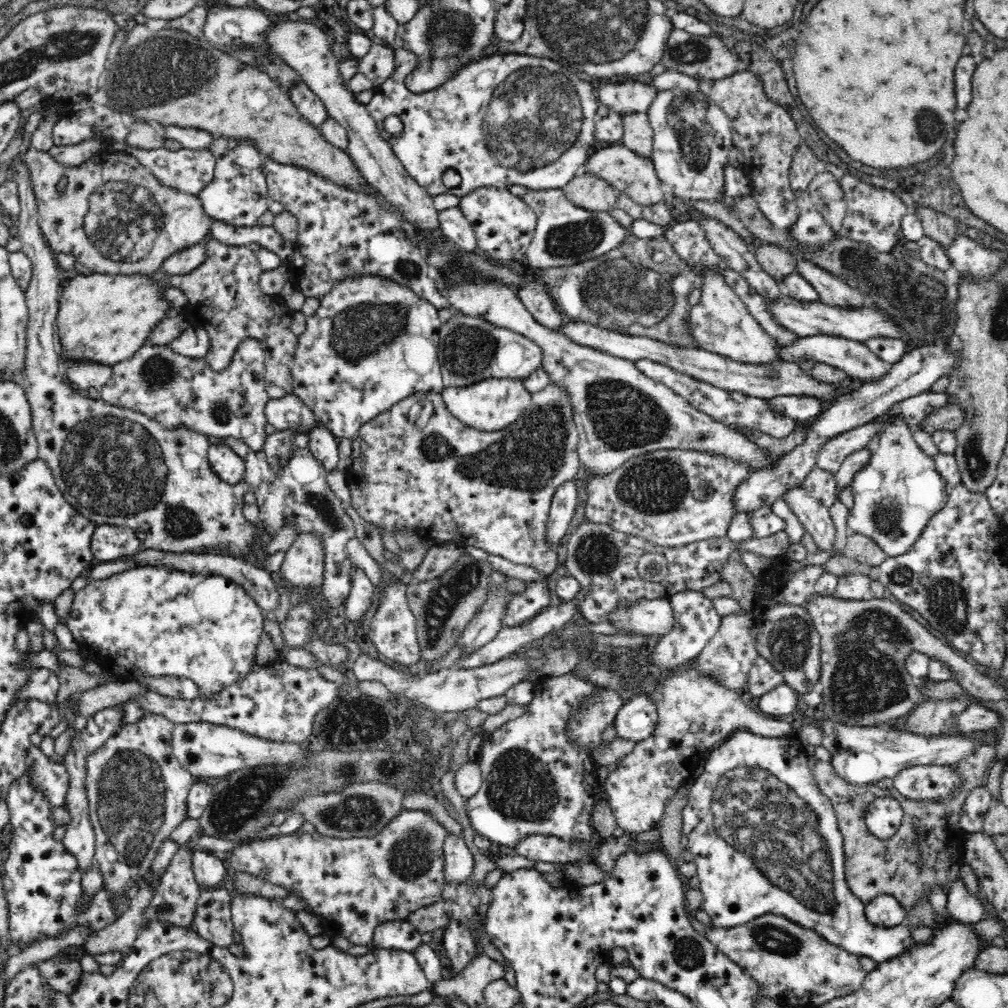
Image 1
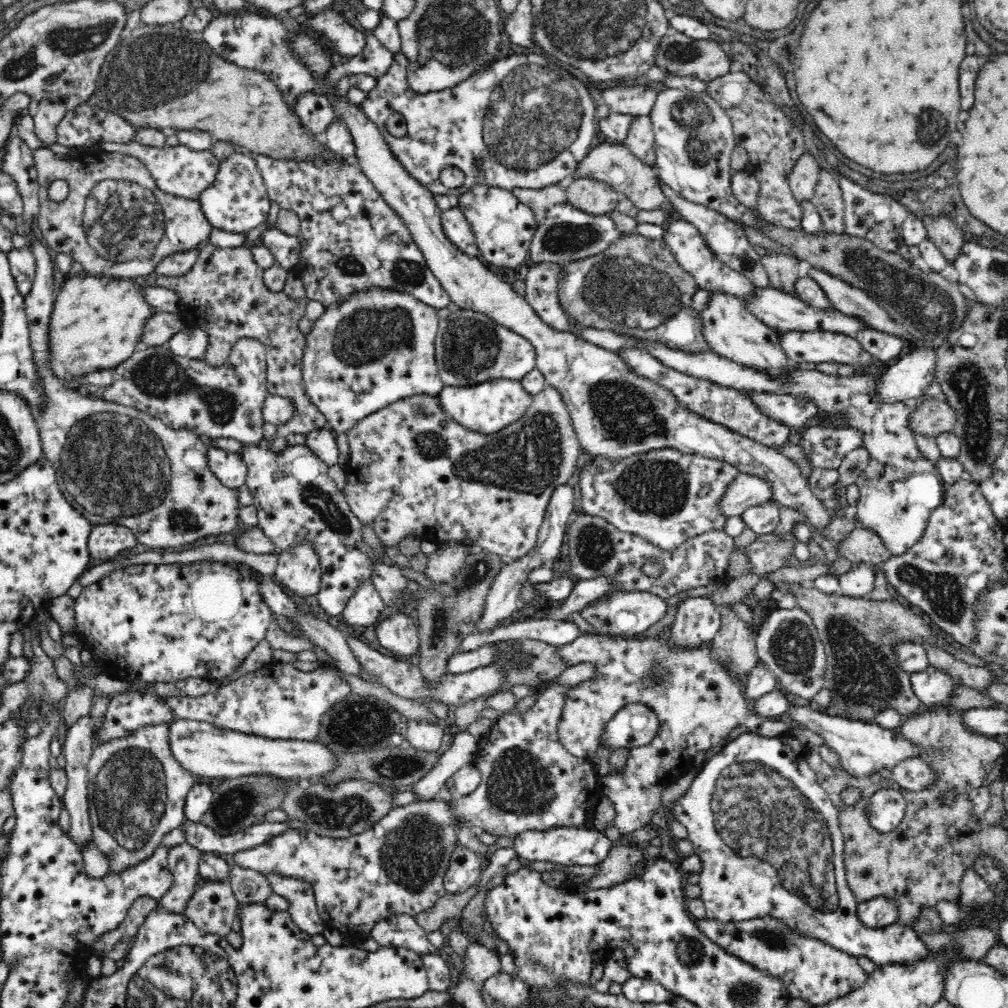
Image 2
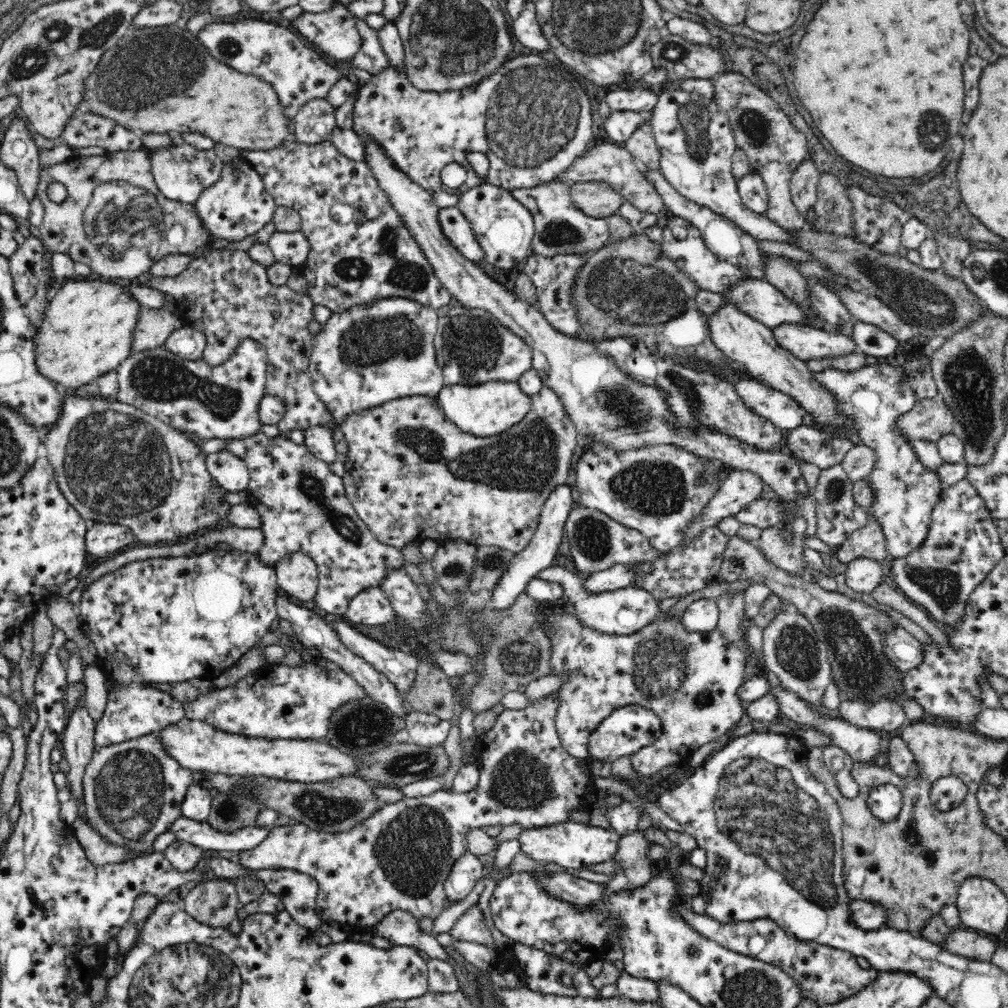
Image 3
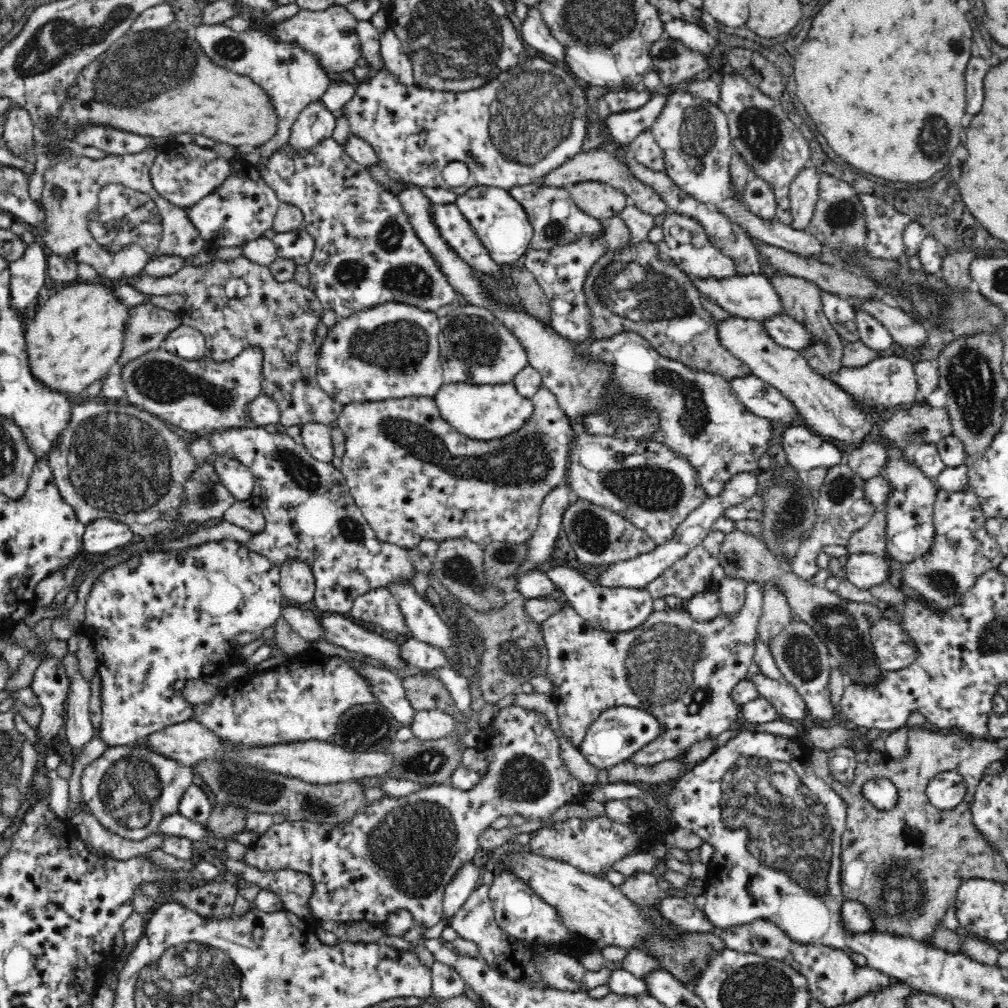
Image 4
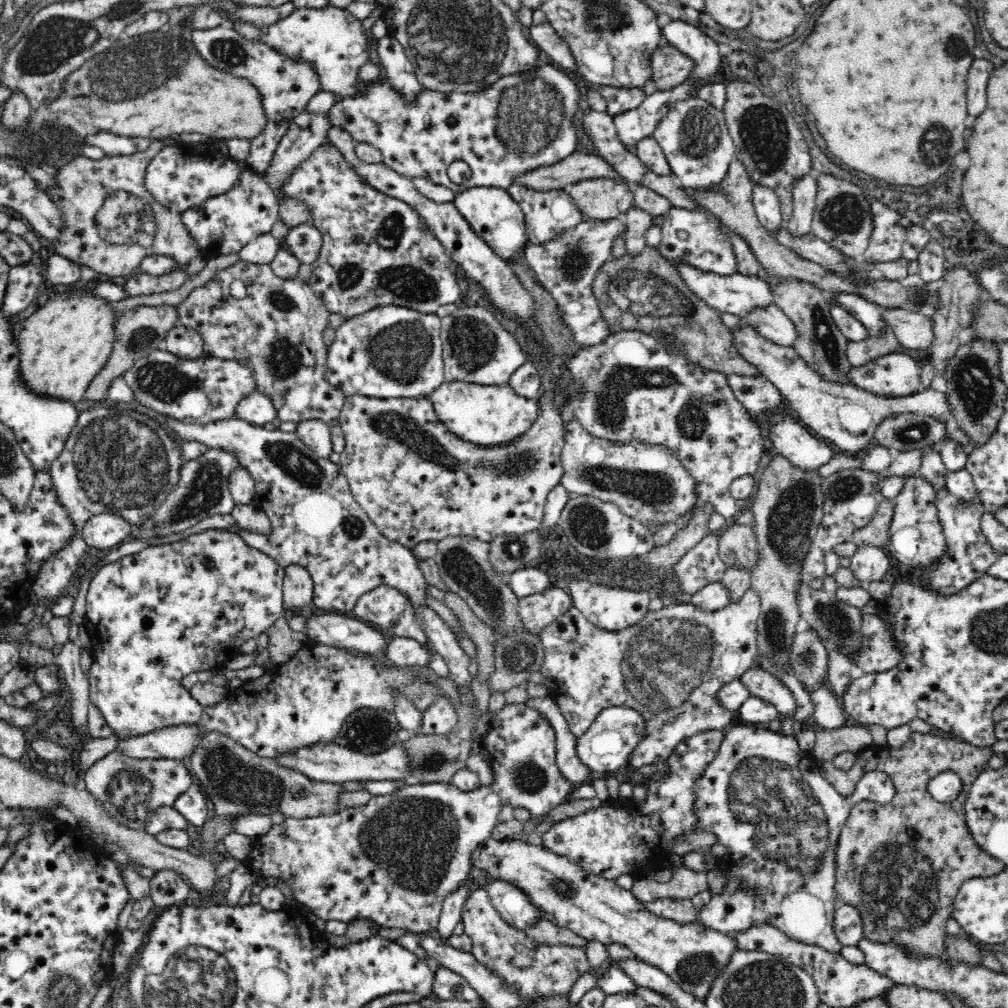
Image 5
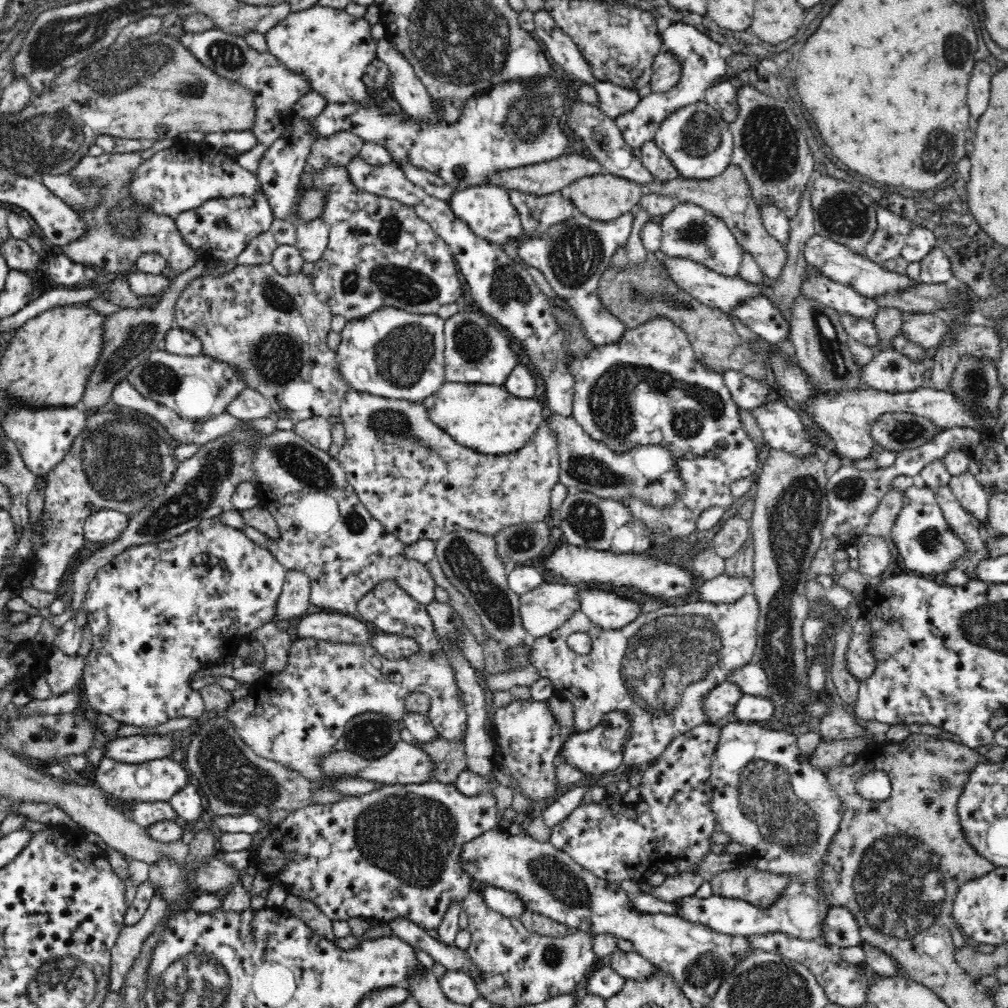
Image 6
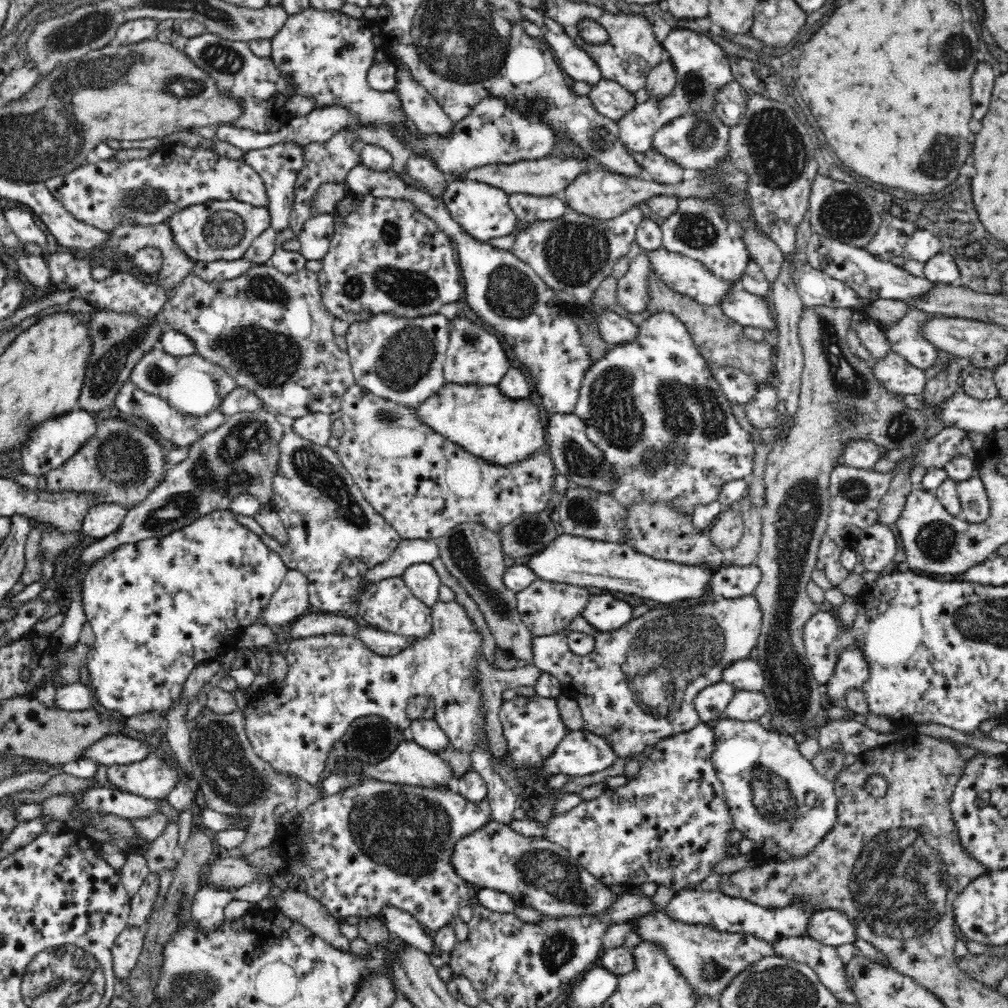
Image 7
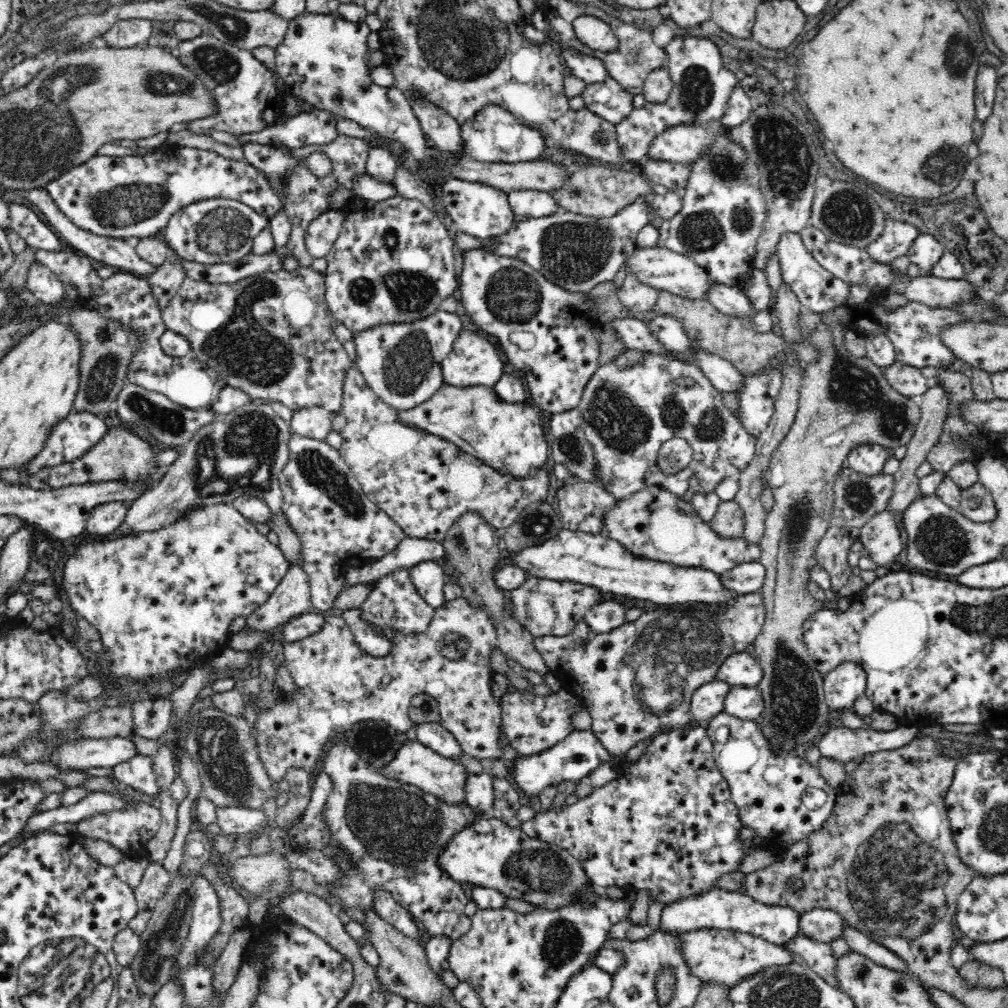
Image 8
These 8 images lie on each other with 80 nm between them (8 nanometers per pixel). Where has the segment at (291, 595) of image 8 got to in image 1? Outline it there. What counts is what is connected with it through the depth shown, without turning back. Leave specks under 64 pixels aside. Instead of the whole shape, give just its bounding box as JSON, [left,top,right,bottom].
[281,533,326,588]

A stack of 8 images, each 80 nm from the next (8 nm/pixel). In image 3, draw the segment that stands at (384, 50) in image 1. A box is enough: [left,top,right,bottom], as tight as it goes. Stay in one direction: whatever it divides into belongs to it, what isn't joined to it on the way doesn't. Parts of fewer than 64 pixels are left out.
[197,18,390,123]

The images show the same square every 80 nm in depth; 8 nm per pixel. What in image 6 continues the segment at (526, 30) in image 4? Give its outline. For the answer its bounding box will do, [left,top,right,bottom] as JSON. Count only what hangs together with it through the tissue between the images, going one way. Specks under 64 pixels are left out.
[533,9,594,84]

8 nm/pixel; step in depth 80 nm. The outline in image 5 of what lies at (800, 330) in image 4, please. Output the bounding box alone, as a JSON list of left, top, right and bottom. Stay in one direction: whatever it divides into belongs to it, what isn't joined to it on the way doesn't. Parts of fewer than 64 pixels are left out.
[744,304,800,348]

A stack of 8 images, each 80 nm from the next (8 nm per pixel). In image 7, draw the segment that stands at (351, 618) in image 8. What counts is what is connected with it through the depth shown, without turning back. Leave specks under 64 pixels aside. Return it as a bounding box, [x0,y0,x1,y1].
[357,627,412,657]

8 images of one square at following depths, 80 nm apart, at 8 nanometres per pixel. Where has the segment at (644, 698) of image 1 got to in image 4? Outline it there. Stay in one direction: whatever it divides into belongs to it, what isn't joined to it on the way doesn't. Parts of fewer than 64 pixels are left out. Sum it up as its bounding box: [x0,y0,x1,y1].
[579,706,661,768]

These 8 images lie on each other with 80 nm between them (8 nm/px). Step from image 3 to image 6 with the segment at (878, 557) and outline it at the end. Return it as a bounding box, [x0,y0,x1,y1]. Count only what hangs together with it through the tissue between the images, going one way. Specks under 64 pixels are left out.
[860,489,902,539]

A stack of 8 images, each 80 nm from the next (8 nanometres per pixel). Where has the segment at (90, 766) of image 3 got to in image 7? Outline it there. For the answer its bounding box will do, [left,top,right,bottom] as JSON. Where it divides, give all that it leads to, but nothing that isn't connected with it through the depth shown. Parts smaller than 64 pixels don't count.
[106,755,182,800]

